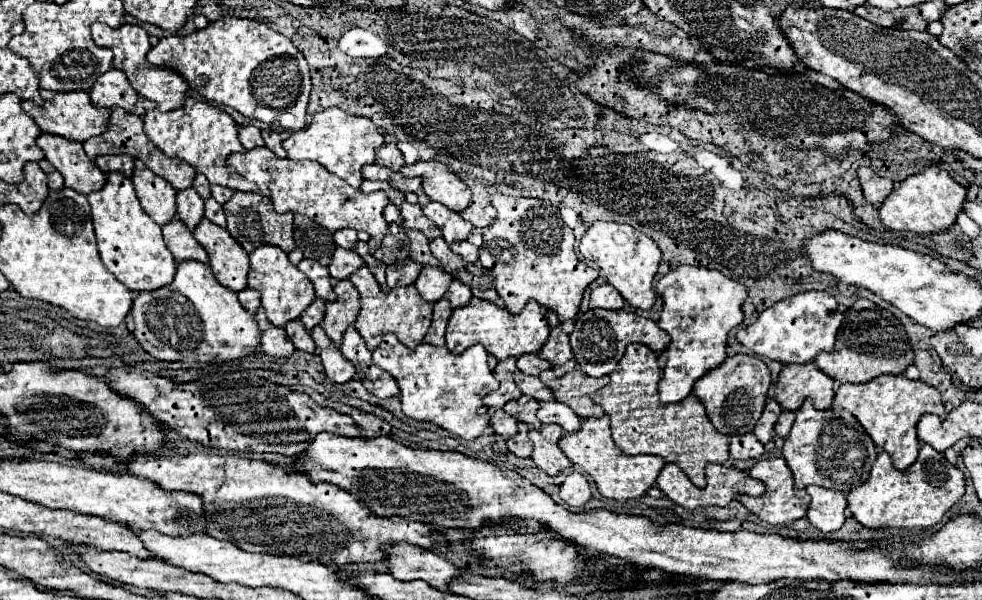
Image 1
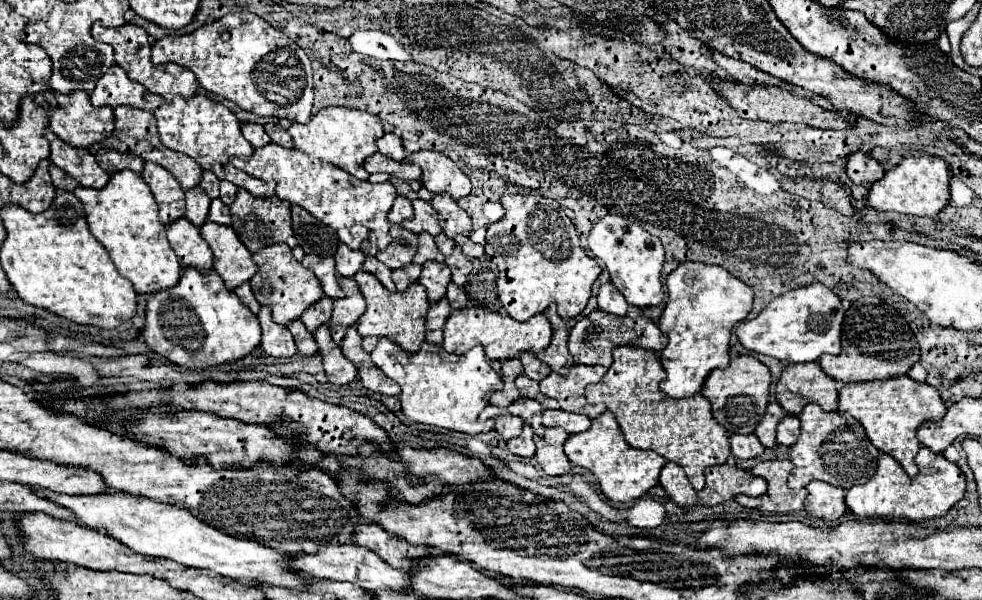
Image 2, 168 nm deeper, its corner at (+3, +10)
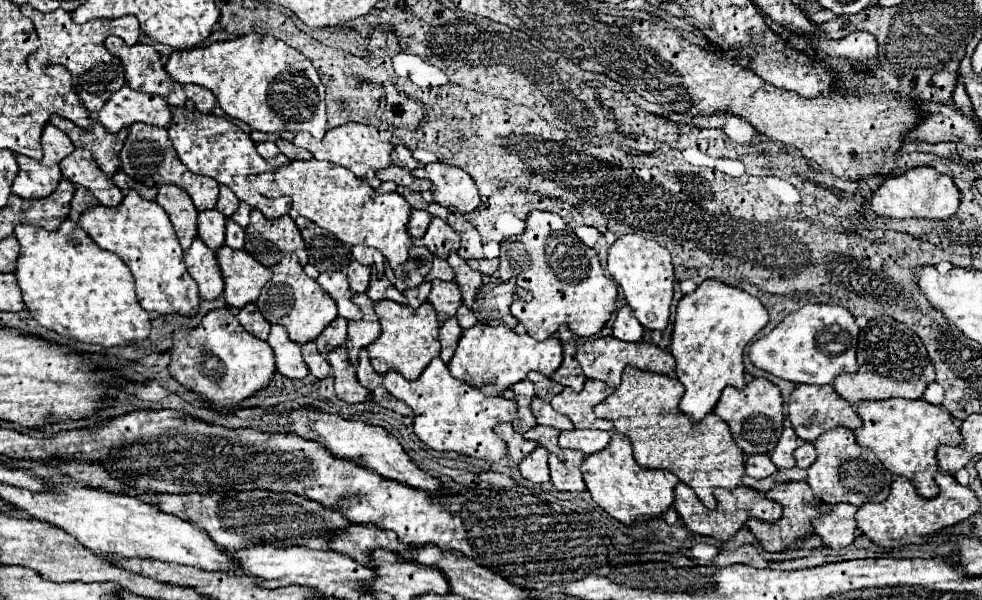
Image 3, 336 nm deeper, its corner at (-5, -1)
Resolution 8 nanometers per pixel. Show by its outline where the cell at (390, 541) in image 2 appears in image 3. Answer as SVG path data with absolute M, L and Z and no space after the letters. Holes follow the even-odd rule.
M349 525L341 537L335 537L331 543L333 551L349 555L357 559L361 565L371 565L373 563L373 551L375 549L387 549L397 555L405 553L409 547L399 543L395 533L377 529L375 525Z

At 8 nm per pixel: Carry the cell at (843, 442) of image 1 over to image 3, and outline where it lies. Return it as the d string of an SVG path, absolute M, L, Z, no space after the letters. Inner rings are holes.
M835 427L821 433L815 439L817 459L807 467L807 483L813 489L815 499L821 505L835 503L851 503L861 507L863 503L879 503L889 495L889 485L893 475L885 469L885 465L875 457L871 449L857 445L855 433L847 427Z

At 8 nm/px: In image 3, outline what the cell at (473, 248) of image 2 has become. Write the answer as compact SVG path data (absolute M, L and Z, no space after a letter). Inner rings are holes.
M471 259L467 263L469 263L469 267L481 271L483 275L493 275L499 267L499 259Z

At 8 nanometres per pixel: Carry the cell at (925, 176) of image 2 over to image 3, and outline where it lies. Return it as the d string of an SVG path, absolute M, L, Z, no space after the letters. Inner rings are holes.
M915 167L905 171L903 175L889 177L871 199L871 209L879 217L893 217L893 219L949 219L955 215L959 207L959 189L955 187L953 179L937 173L933 167Z

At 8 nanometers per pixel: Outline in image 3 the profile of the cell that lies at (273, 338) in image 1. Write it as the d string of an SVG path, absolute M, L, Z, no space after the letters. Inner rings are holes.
M271 325L267 343L273 347L277 371L289 379L303 379L309 371L301 357L299 343L293 343L281 325Z

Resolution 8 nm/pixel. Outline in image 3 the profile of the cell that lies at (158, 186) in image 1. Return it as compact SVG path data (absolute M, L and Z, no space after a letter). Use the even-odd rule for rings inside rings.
M161 185L157 199L155 199L169 215L179 243L183 249L187 249L197 235L197 209L191 201L191 197L177 185Z

